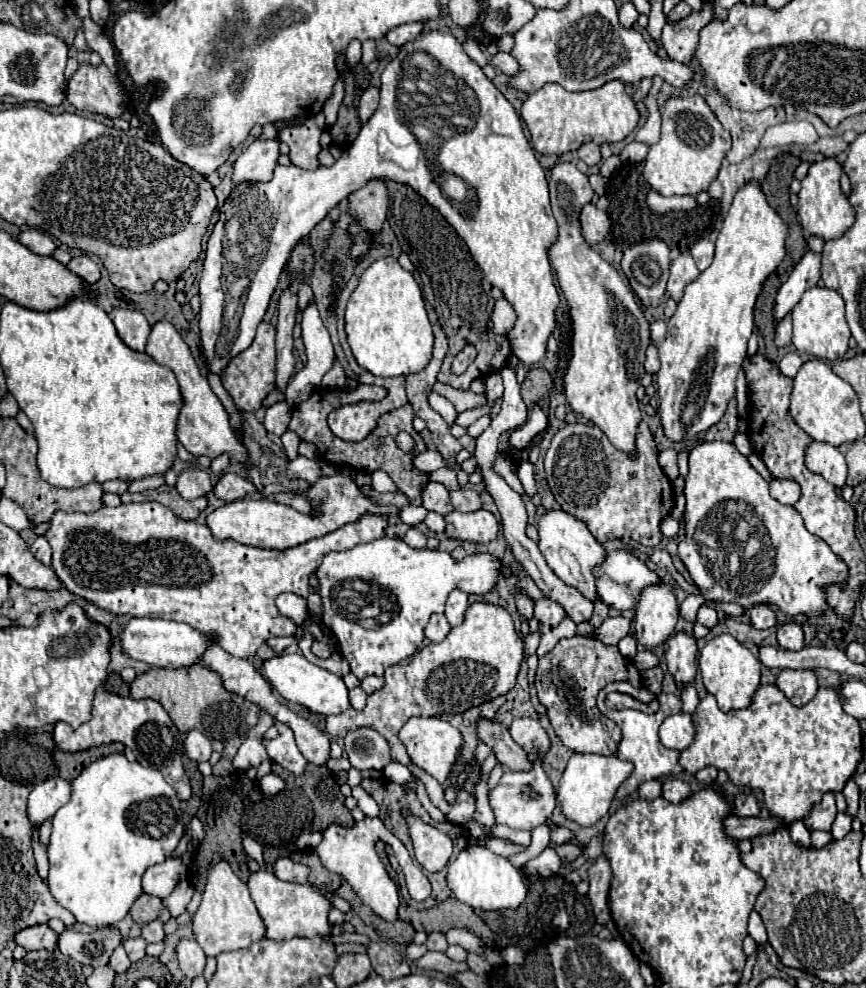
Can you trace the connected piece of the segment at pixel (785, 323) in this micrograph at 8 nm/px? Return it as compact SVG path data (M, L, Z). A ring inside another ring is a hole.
M787 314L779 324L777 324L777 332L775 332L775 344L781 348L785 344L791 342L791 316Z

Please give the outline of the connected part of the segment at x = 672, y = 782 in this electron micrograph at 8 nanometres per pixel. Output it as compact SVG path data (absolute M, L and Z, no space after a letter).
M667 778L667 780L663 780L663 798L665 800L669 800L673 804L679 804L689 794L691 794L691 788L683 780L679 780L679 778Z

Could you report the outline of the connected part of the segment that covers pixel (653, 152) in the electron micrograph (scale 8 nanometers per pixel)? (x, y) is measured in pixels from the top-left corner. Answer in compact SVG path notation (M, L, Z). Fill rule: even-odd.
M701 94L667 100L661 116L663 116L661 140L649 148L643 178L661 196L673 194L697 196L699 192L707 190L707 186L715 180L719 166L727 150L731 148L729 132L725 132L725 128L713 116L711 108L707 106Z

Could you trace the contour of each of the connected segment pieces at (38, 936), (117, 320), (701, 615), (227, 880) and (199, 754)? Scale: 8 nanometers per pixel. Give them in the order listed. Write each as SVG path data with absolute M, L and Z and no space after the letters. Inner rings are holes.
M35 924L33 928L17 932L15 942L25 950L55 950L57 934L47 924Z
M115 308L111 314L111 320L117 328L119 338L133 350L143 352L151 326L147 322L147 318L143 316L143 312L139 310L125 310L125 308Z
M703 604L703 606L699 608L699 612L697 612L697 622L701 622L701 624L707 626L707 628L713 628L713 626L717 624L717 612L715 612L715 608Z
M225 860L217 862L209 872L203 902L193 916L193 934L207 956L219 956L221 952L249 948L249 944L265 938L265 922L253 904L247 884L235 876Z
M189 730L187 732L187 738L183 742L185 746L185 754L195 760L195 762L203 762L203 760L209 760L213 748L211 748L211 742L209 738L205 738L201 732L197 730Z

